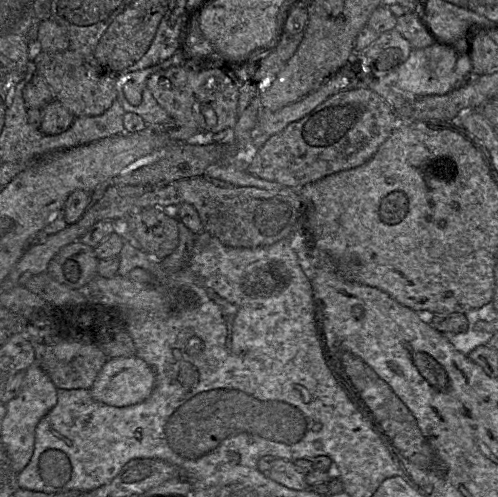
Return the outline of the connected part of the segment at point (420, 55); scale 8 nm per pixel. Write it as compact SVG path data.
M432 44L426 48L413 48L408 59L397 69L379 78L392 88L396 88L408 96L421 97L430 95L444 95L463 83L472 76L470 57L457 54L448 47Z

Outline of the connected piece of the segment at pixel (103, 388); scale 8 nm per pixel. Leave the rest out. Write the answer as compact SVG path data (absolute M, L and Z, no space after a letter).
M139 357L109 358L89 391L97 402L126 407L145 401L155 382L154 371Z

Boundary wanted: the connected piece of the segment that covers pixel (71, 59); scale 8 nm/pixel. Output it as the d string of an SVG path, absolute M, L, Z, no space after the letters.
M37 38L36 41L30 41L29 56L34 63L36 75L40 75L45 80L55 99L62 103L74 117L99 116L117 99L113 75L98 73L72 49L62 52L43 51Z

